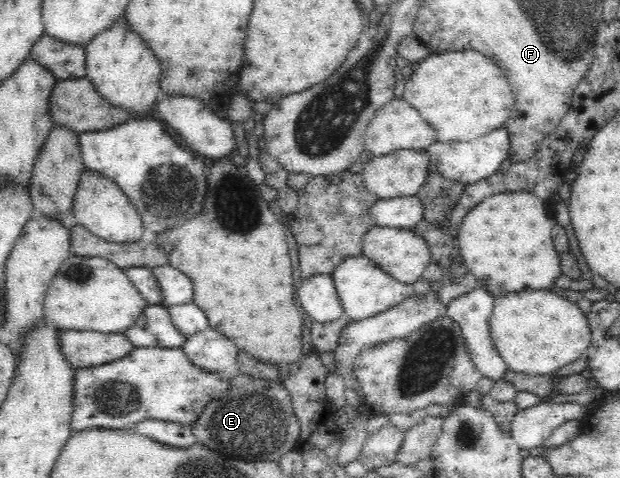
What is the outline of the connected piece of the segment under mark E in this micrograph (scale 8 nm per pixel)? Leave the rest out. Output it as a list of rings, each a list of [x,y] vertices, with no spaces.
[[[242,373],[224,380],[228,382],[226,393],[210,399],[191,424],[196,441],[220,455],[248,462],[276,461],[280,455],[294,451],[300,422],[292,412],[290,394],[284,385],[278,379],[256,379]]]

